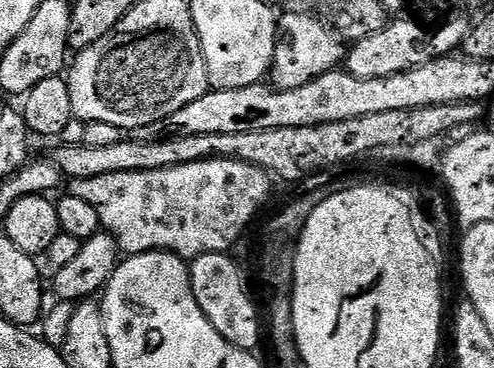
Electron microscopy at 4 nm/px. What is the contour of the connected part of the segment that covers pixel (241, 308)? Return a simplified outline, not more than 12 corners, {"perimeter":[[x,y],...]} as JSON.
{"perimeter":[[227,253],[189,265],[197,307],[233,347],[258,350],[261,313]]}

